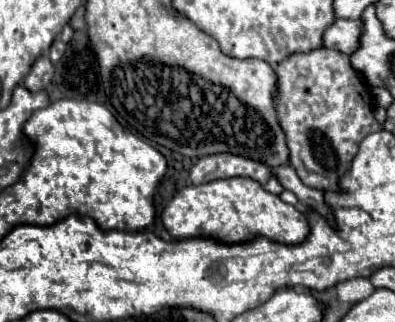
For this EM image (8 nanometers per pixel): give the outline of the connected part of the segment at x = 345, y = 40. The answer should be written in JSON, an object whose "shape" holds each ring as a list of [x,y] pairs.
{"shape":[[[336,19],[336,23],[330,25],[324,33],[324,47],[328,49],[352,55],[356,51],[356,45],[360,45],[360,19]]]}

